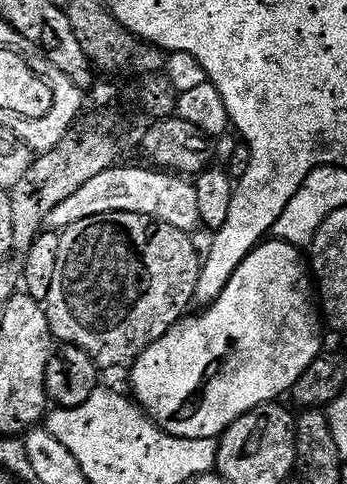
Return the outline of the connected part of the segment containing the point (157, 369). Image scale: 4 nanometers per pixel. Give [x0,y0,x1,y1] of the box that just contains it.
[129,238,324,440]

